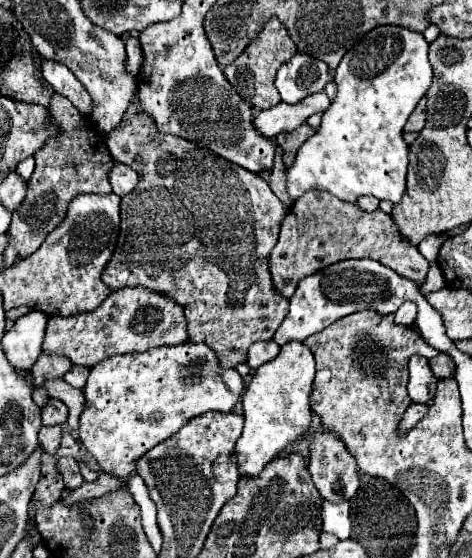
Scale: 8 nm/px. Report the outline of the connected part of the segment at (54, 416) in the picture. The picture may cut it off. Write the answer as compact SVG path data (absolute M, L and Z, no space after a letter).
M48 399L42 407L42 425L62 425L68 419L68 407L62 401Z

